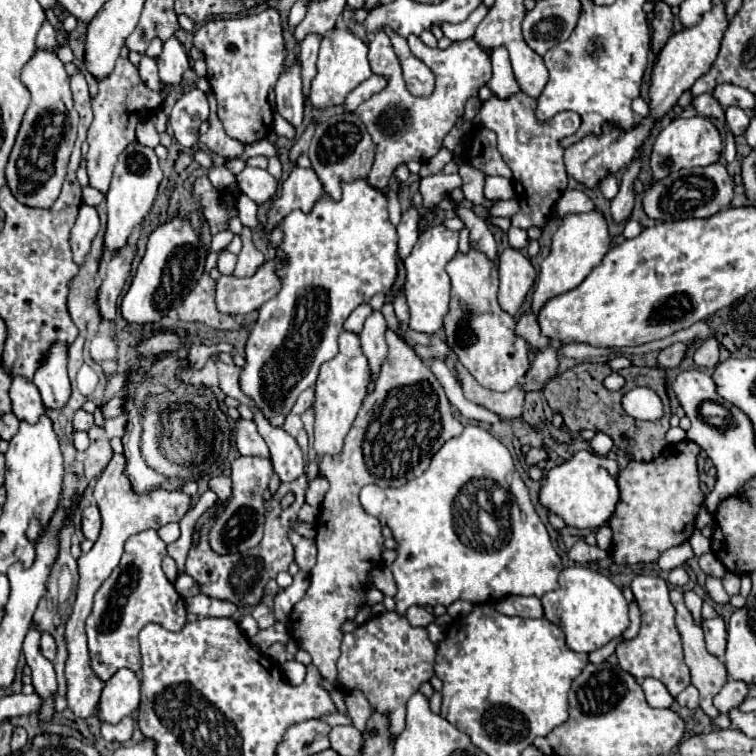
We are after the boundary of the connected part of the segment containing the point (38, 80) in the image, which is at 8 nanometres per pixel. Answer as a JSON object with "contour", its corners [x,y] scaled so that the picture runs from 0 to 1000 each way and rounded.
{"contour":[[[49,65],[28,97],[28,107],[41,123],[41,136],[28,160],[22,187],[9,216],[9,242],[20,263],[36,274],[67,274],[81,255],[89,229],[89,210],[102,181],[104,149],[97,142],[94,112],[83,81],[73,67]]]}

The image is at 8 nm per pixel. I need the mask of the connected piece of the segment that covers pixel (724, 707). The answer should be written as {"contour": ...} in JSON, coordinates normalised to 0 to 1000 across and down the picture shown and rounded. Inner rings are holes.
{"contour":[[[962,901],[959,909],[948,917],[948,922],[946,922],[943,930],[946,930],[946,935],[954,943],[964,943],[967,938],[978,935],[985,927],[988,917],[991,917],[988,903],[983,903],[983,901]]]}

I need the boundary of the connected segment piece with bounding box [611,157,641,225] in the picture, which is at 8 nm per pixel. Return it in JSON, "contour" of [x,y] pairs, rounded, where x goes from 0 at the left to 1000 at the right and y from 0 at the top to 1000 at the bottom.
{"contour":[[[843,208],[843,210],[829,221],[829,229],[824,231],[821,250],[819,250],[816,261],[808,266],[808,287],[811,287],[811,292],[813,292],[816,298],[819,298],[819,295],[827,295],[827,292],[832,290],[832,284],[835,284],[837,261],[840,261],[835,245],[837,245],[843,229],[845,229],[845,216],[848,216],[848,213],[845,213],[845,208]]]}

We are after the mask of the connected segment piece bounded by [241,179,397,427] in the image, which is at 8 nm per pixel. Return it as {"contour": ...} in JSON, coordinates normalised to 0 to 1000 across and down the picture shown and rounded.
{"contour":[[[483,237],[454,242],[451,266],[440,266],[427,258],[411,282],[388,279],[374,292],[377,316],[366,332],[377,332],[380,351],[372,356],[374,380],[343,409],[343,422],[329,440],[324,456],[327,483],[319,491],[319,515],[337,528],[340,538],[351,552],[372,565],[377,549],[388,541],[393,525],[406,512],[417,509],[422,485],[446,470],[446,443],[459,417],[499,388],[515,388],[525,366],[522,335],[525,335],[525,306],[515,292],[512,263],[504,250],[493,250]]]}

